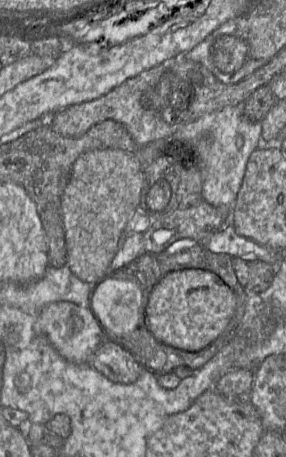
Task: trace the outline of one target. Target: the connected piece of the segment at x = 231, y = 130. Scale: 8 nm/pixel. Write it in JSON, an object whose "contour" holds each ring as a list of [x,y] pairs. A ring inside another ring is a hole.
{"contour":[[[226,106],[205,113],[165,139],[185,142],[194,151],[202,178],[203,200],[214,207],[233,207],[253,151],[262,146],[261,122],[247,119],[242,106]]]}

